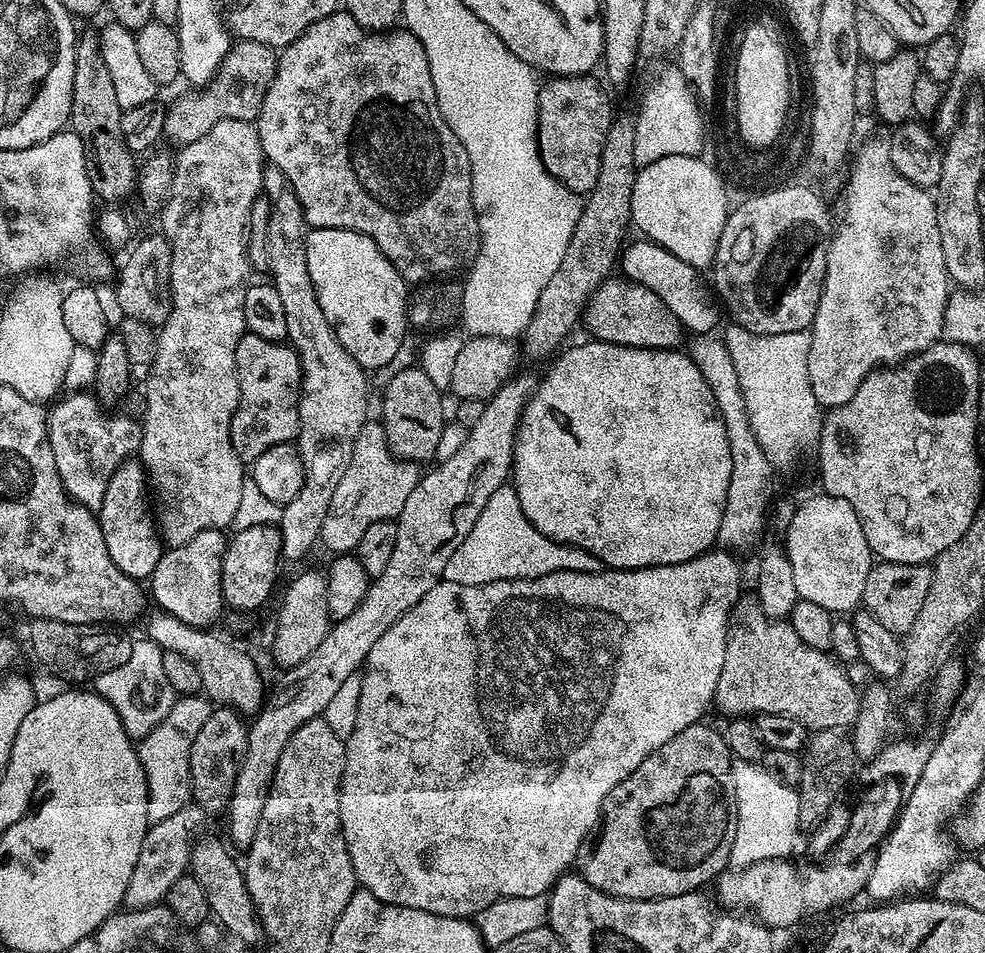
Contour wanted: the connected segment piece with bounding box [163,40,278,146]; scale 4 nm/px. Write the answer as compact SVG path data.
M236 40L210 83L167 105L163 139L175 146L183 146L198 142L198 138L202 138L210 126L218 126L218 122L223 120L255 121L262 110L262 98L266 98L266 90L270 90L270 82L274 82L277 59L277 53L262 42Z

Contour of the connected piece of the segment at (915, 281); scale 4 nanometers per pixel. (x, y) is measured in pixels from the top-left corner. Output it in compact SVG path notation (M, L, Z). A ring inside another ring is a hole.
M883 139L881 141L868 140L860 149L858 148L854 152L856 169L848 176L848 185L844 188L844 201L840 204L840 217L835 217L834 231L828 242L824 285L818 302L818 310L814 314L814 322L810 329L810 386L813 387L818 404L828 410L850 402L850 398L854 398L858 386L862 386L862 382L870 373L885 366L895 366L909 360L912 356L917 356L922 350L929 348L931 344L937 343L944 334L944 315L946 314L946 302L950 295L950 281L946 270L946 257L942 255L942 234L938 230L938 210L933 193L902 178L902 174L898 174L898 170L894 170L894 162L890 162L890 150Z

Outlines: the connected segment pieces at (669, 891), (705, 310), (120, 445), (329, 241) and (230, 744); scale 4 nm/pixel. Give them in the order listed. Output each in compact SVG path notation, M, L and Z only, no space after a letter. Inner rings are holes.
M707 722L691 724L686 730L682 730L682 734L670 738L670 742L666 742L666 746L658 746L658 750L654 750L654 754L650 754L650 758L646 758L646 762L642 762L642 766L638 766L638 770L634 770L634 774L630 774L630 778L618 782L618 786L614 786L614 790L610 790L600 811L599 824L596 825L590 839L584 843L580 848L580 853L576 856L575 867L578 869L579 876L586 882L590 882L590 886L594 886L594 890L602 890L606 894L627 900L661 900L667 896L677 896L703 889L705 887L703 884L710 883L712 879L713 883L729 867L730 846L734 846L736 795L732 785L733 763L734 757L726 746L723 731L719 727L711 728Z
M640 238L640 241L630 244L631 242L620 256L623 277L646 286L648 290L658 295L663 305L678 318L685 331L696 336L713 333L720 322L722 310L713 289L705 277L704 280L701 277L703 276L701 271L646 238Z
M72 390L64 395L51 405L53 408L47 409L48 441L50 450L54 450L54 466L58 466L58 478L68 499L86 509L98 510L114 470L139 453L142 424L128 416L104 416L105 405L91 391Z
M314 228L309 231L304 245L316 300L322 306L322 314L326 314L326 322L336 331L338 342L346 346L346 354L366 370L386 367L399 347L406 343L404 331L410 328L409 285L366 234Z
M213 707L209 718L194 737L189 762L191 799L194 801L195 807L201 808L205 814L223 813L228 807L234 790L234 778L238 778L240 763L246 754L249 725L246 720L244 724L244 720L245 717L235 708Z

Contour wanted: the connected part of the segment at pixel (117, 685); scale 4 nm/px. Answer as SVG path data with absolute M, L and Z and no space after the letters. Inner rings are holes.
M135 639L126 662L100 675L94 682L94 690L114 708L127 736L134 742L140 741L160 725L178 699L178 694L170 686L162 669L163 653L163 649L153 640Z

